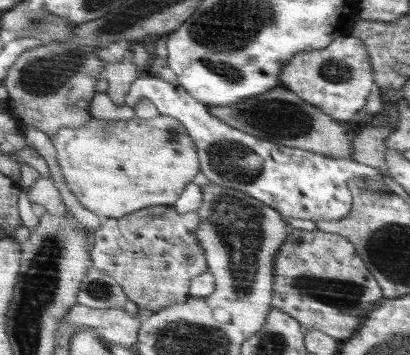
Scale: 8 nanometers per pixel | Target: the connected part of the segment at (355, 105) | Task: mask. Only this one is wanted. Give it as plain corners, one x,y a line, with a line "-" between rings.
351,34
332,40
326,48
295,55
288,60
279,78
282,86
298,93
302,99
332,116
332,119
344,123
347,120
355,121
375,88
370,52
360,37

